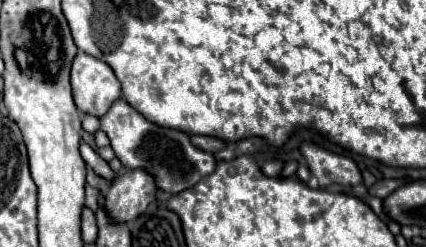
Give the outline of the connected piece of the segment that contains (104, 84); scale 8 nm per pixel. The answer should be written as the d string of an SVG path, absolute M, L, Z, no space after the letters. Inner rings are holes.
M83 51L73 59L71 87L81 113L91 113L95 117L103 117L121 97L121 85L111 67Z

